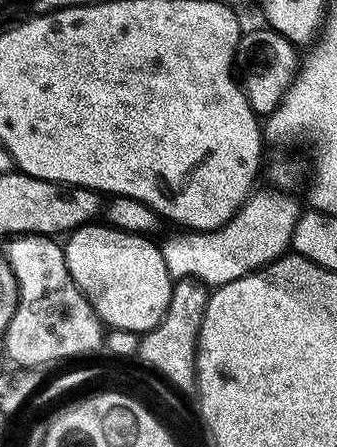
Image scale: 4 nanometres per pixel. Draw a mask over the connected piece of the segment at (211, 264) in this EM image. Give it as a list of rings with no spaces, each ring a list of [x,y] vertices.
[[[287,190],[273,192],[252,191],[229,222],[211,232],[179,230],[176,236],[162,241],[165,266],[175,280],[199,280],[212,289],[233,282],[237,278],[257,272],[275,263],[292,247],[294,227],[301,215],[301,207]]]

